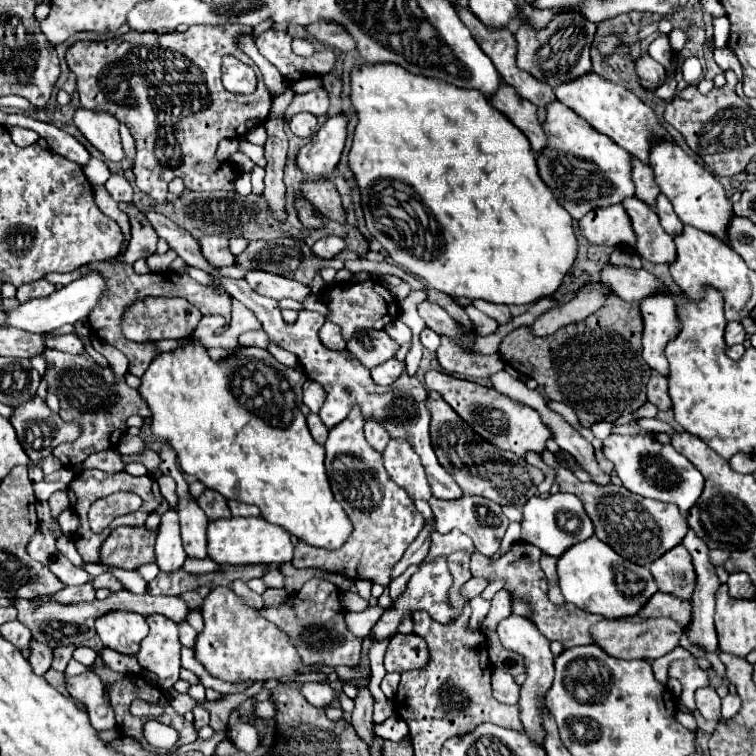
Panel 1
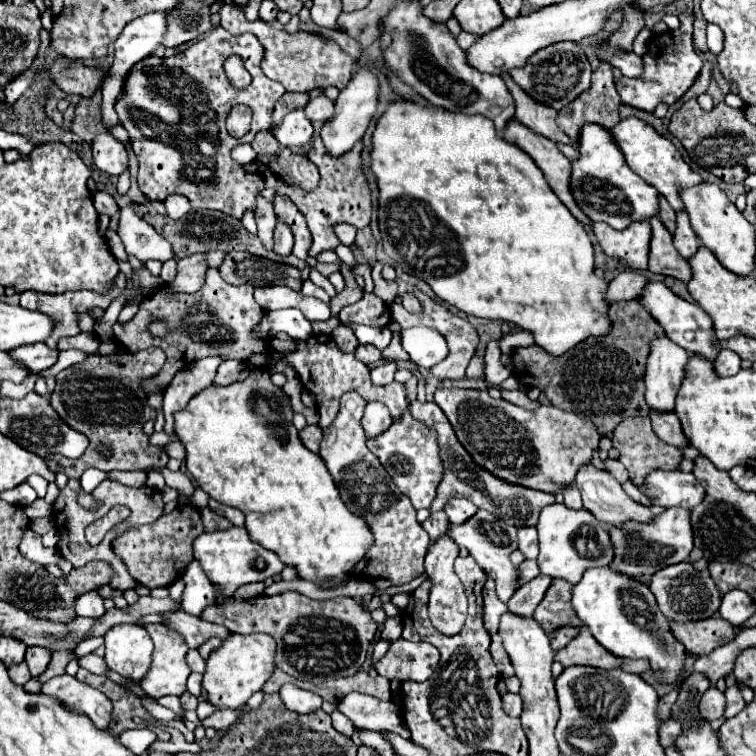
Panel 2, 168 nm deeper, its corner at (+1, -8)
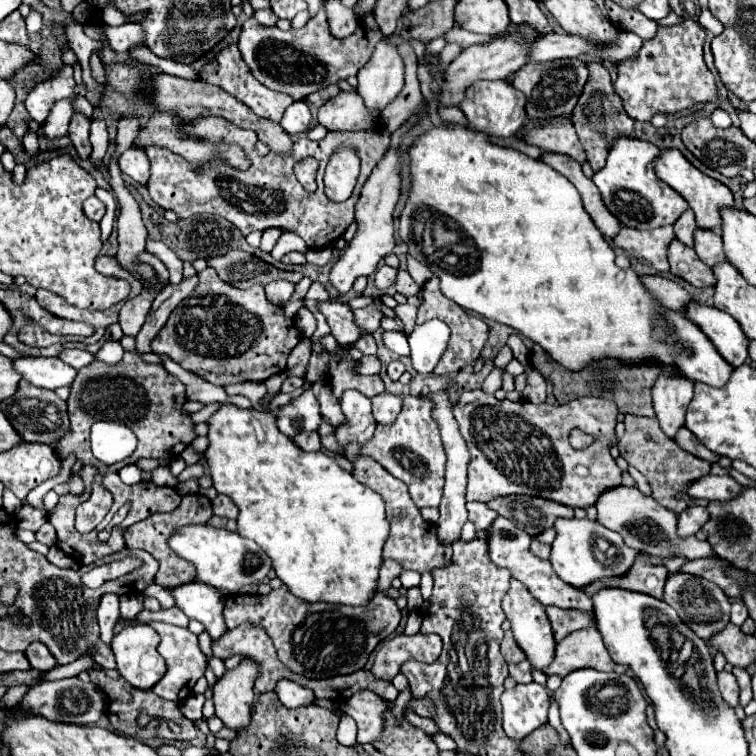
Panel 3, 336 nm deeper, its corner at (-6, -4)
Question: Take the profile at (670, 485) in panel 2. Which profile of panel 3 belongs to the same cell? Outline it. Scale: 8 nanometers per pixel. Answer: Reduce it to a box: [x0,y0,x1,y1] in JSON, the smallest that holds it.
[687,474,743,500]

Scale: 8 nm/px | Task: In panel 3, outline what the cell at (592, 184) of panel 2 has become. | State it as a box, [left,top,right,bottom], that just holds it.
[593,138,689,228]

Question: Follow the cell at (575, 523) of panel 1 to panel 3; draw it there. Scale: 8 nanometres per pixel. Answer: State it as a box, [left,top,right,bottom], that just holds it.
[549,518,639,588]

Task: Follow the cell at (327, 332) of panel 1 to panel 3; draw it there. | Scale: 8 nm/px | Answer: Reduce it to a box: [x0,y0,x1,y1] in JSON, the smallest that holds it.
[353,304,383,334]

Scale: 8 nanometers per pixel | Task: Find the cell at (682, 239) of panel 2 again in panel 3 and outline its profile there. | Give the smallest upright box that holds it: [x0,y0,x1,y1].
[695,228,727,268]

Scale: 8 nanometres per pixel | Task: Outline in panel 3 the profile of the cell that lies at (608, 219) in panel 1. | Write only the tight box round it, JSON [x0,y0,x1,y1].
[613,226,675,272]

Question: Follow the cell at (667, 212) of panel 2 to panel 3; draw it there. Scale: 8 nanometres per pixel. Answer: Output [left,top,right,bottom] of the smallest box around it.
[673,210,697,246]

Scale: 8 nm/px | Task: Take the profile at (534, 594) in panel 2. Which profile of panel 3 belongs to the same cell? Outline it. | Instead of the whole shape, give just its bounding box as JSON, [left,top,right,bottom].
[581,560,669,600]

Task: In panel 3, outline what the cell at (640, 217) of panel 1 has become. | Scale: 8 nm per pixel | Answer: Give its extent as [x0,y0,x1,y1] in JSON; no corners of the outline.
[669,240,715,288]

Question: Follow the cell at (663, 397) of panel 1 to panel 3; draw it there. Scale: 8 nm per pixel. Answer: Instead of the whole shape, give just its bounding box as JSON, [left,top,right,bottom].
[675,428,719,464]

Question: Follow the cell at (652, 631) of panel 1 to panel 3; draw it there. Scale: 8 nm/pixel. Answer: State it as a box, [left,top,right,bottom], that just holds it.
[543,626,621,678]

